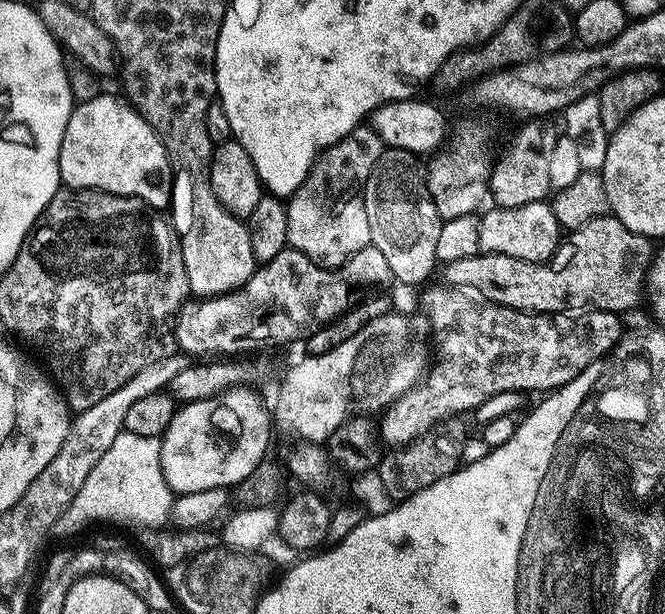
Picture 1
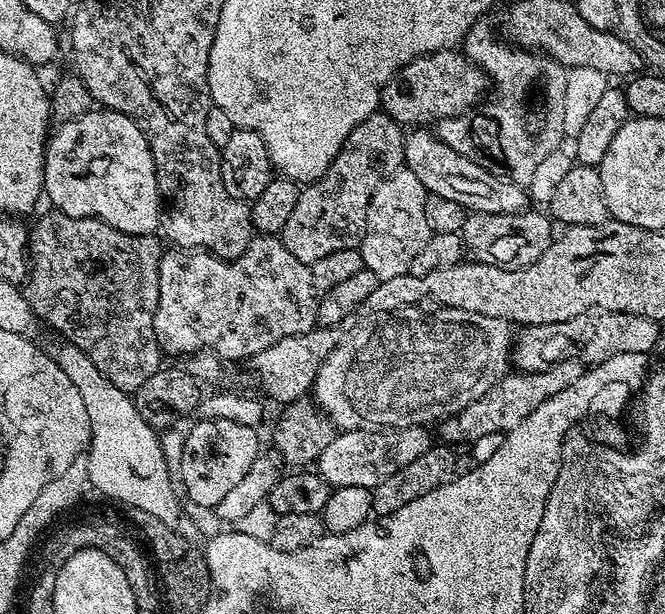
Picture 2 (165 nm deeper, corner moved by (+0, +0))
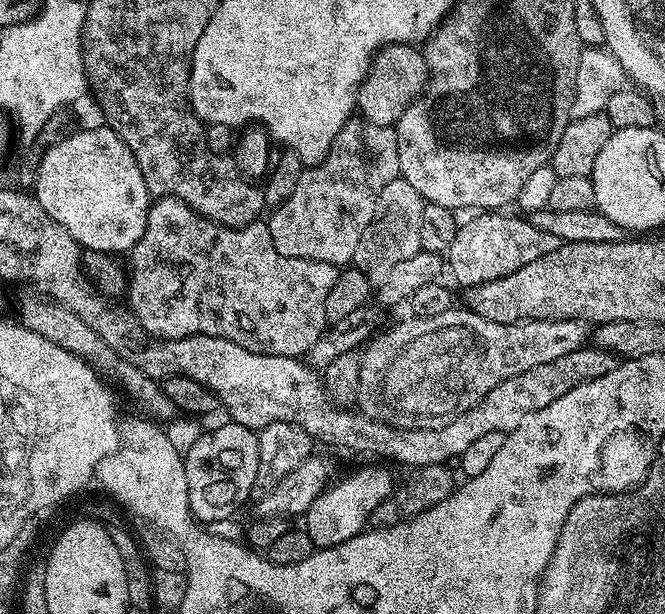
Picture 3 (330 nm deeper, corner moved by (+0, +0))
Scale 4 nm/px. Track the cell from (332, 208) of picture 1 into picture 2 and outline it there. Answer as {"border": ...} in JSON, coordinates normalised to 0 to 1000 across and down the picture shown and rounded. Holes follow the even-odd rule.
{"border":[[[576,186],[556,187],[543,202],[532,205],[528,218],[517,226],[517,238],[502,257],[502,264],[496,264],[496,270],[477,293],[451,306],[448,329],[442,329],[436,357],[421,376],[421,393],[436,414],[442,414],[442,420],[448,420],[456,430],[471,430],[508,407],[520,407],[540,399],[547,375],[550,342],[562,309],[579,287],[608,267],[606,223],[603,204]]]}

